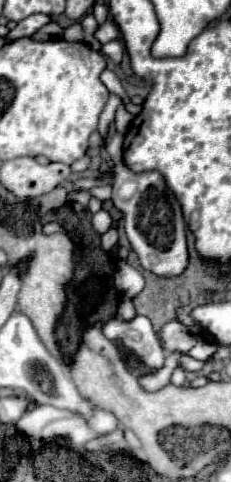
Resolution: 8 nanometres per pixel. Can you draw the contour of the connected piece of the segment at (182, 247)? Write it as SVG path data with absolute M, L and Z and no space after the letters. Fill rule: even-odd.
M112 136L106 144L106 149L114 162L114 168L110 168L104 174L112 174L112 182L114 182L112 204L124 214L124 228L126 228L130 246L138 254L144 270L148 270L156 276L162 276L162 278L180 276L188 268L186 222L182 218L182 208L180 208L178 200L172 196L170 188L164 184L164 180L160 180L158 172L136 174L132 170L124 168L122 162L123 145L124 136ZM128 180L136 182L136 192L128 200L122 200L122 198L118 198L118 186Z

